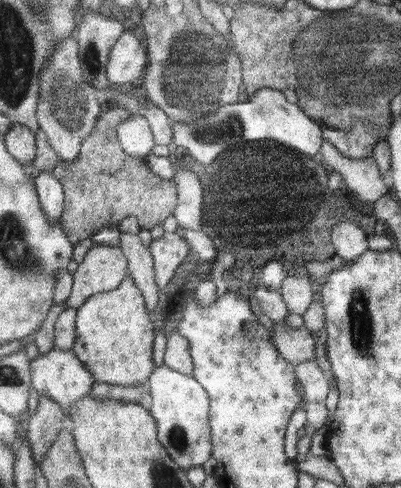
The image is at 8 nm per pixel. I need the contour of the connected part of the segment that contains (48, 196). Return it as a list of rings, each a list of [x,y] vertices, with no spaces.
[[[43,171],[37,178],[43,211],[51,219],[51,223],[59,223],[65,213],[66,191],[63,183],[57,179],[54,171]]]

